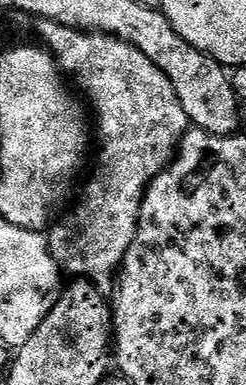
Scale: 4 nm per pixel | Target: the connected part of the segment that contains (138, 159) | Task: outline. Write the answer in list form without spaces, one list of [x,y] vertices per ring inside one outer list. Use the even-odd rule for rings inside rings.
[[[49,20],[38,21],[37,27],[40,38],[44,40],[40,41],[55,57],[55,63],[70,77],[73,84],[75,79],[74,87],[85,100],[87,95],[86,103],[89,108],[91,103],[94,123],[95,120],[99,123],[99,161],[95,164],[95,173],[88,178],[79,205],[52,223],[46,233],[47,244],[51,247],[51,257],[66,275],[68,272],[68,277],[86,278],[103,286],[111,275],[114,277],[122,269],[123,260],[137,234],[147,188],[157,178],[157,174],[164,172],[175,159],[179,143],[189,131],[189,121],[181,106],[181,98],[177,98],[177,90],[173,90],[173,82],[169,82],[169,78],[165,78],[165,74],[157,70],[157,66],[136,46],[104,32],[83,32],[79,28],[61,26]]]

